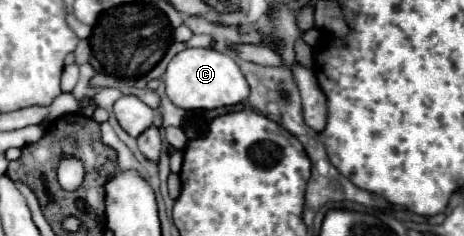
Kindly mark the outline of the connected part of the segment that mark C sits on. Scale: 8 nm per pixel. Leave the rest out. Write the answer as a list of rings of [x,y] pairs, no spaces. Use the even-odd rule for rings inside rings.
[[[185,48],[167,66],[163,74],[169,100],[183,110],[211,110],[219,106],[233,106],[245,102],[249,84],[235,60],[213,48]]]

